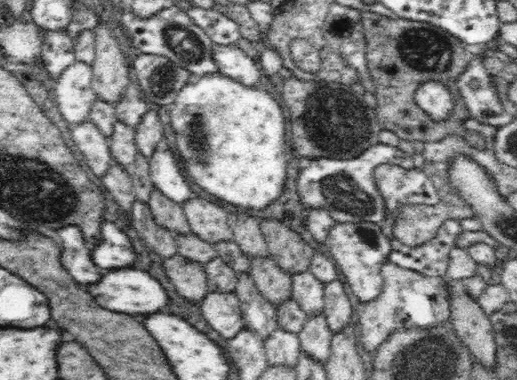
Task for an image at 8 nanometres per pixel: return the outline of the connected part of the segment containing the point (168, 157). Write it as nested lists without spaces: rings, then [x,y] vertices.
[[[160,145],[149,158],[150,179],[154,188],[160,190],[173,202],[184,203],[196,196],[179,171],[173,151]]]

